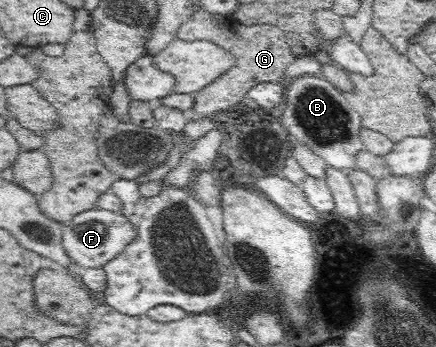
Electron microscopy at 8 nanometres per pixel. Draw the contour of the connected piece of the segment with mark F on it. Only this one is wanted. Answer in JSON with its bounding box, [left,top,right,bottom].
[62,205,138,269]

